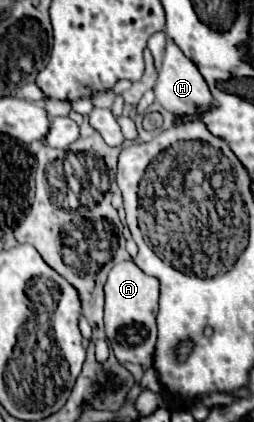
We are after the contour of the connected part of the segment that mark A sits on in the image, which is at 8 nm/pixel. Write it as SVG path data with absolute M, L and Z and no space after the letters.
M132 260L116 264L104 286L106 304L104 304L104 326L110 348L116 358L132 364L142 364L146 368L152 366L152 352L156 344L156 314L158 314L158 296L160 282L154 276L142 272Z

